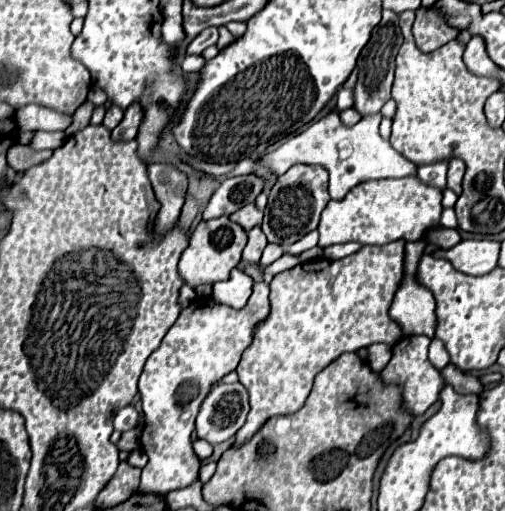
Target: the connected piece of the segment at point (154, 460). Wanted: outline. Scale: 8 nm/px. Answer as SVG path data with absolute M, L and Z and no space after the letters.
M266 283L254 285L254 293L240 311L214 303L212 299L196 299L180 313L162 339L162 345L148 357L138 383L146 415L140 445L148 455L148 463L142 469L140 493L166 495L174 489L190 487L198 479L200 459L192 449L190 437L200 403L214 381L220 381L226 373L238 367L242 353L252 343L254 325L266 319L268 311Z

